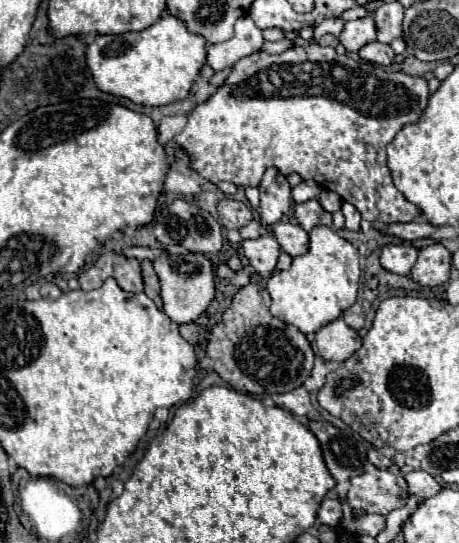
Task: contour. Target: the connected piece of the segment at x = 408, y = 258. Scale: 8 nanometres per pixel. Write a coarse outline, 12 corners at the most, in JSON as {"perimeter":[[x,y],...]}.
{"perimeter":[[411,243],[385,245],[381,267],[389,273],[409,275],[417,261]]}

